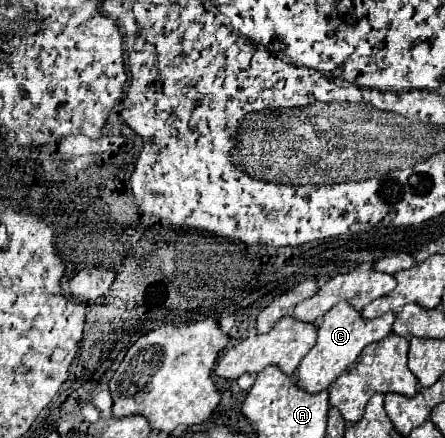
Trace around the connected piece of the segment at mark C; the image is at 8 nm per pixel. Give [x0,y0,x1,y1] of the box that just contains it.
[298,302,396,392]

